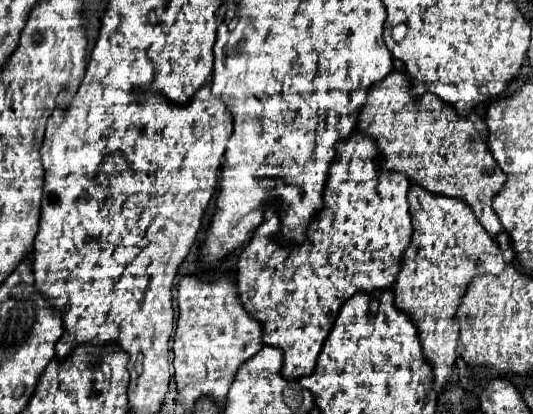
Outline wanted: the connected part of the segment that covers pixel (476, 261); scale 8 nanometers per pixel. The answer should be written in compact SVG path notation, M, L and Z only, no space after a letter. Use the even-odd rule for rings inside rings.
M413 184L409 188L409 212L413 220L413 240L403 254L401 272L393 288L395 306L413 320L423 344L423 356L431 362L435 374L433 390L441 392L457 360L459 332L455 332L455 312L461 298L475 276L499 276L505 262L497 242L479 226L473 210L463 200L435 196Z

